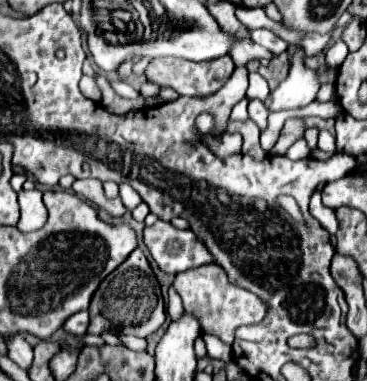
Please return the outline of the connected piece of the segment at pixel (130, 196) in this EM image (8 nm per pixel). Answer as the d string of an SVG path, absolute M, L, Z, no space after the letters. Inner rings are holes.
M120 184L120 198L122 198L122 202L124 202L124 206L128 208L128 210L134 210L140 202L142 202L142 198L132 190L132 186L128 186L128 184Z

